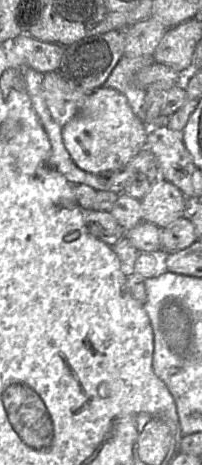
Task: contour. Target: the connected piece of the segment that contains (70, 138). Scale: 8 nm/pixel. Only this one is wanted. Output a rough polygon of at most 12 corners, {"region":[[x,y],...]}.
{"region":[[110,88],[61,127],[73,162],[105,175],[147,146],[148,125]]}

